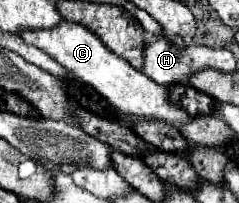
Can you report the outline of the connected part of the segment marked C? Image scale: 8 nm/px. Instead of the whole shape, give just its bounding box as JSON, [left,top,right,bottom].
[18,21,190,127]

